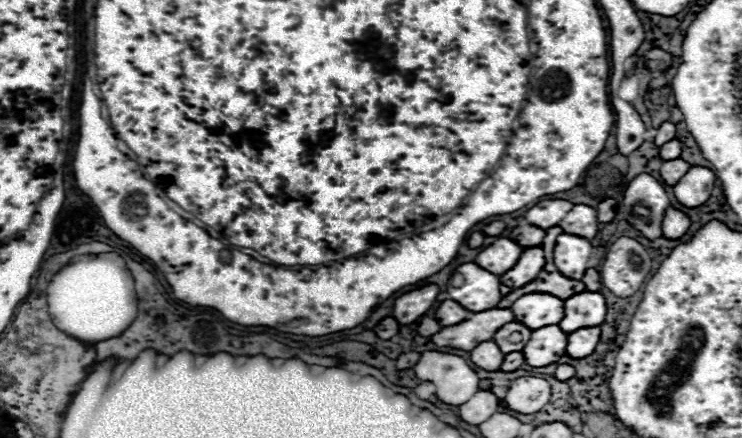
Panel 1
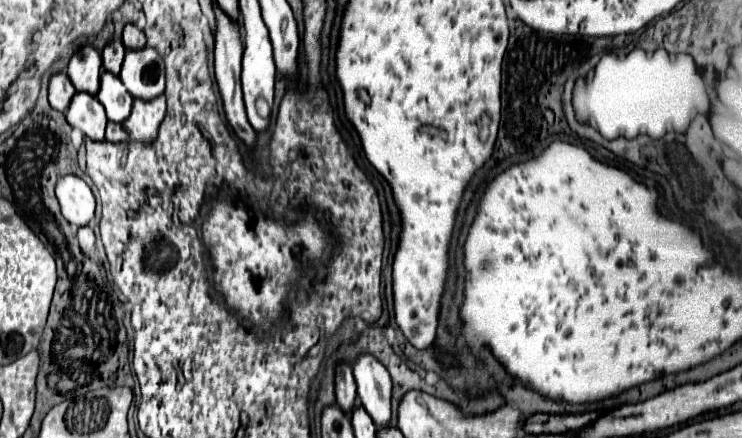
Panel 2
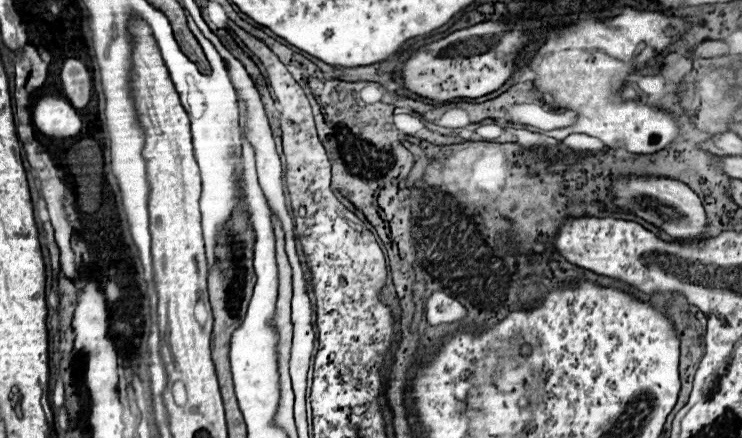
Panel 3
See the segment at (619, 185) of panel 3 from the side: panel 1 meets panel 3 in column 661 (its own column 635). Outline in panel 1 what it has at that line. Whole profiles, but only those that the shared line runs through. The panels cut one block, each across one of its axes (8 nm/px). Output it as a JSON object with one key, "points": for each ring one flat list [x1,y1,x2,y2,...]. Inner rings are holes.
{"points":[[650,174,636,176,628,184,622,200,622,208,628,216,628,222,648,240,662,236,662,218,668,206,670,200,666,190]]}

